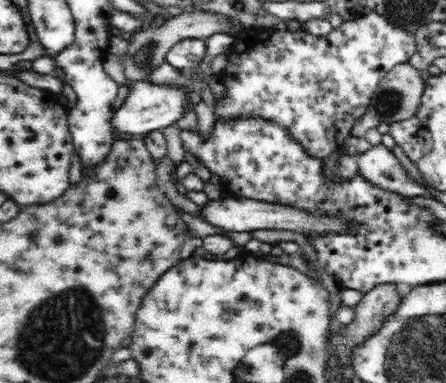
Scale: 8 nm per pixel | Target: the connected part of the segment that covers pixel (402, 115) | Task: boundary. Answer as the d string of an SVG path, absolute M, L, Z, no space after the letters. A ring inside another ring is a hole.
M410 63L396 65L378 85L378 93L370 103L370 111L376 109L376 113L370 115L390 125L408 120L420 108L424 91L424 79L414 66Z

